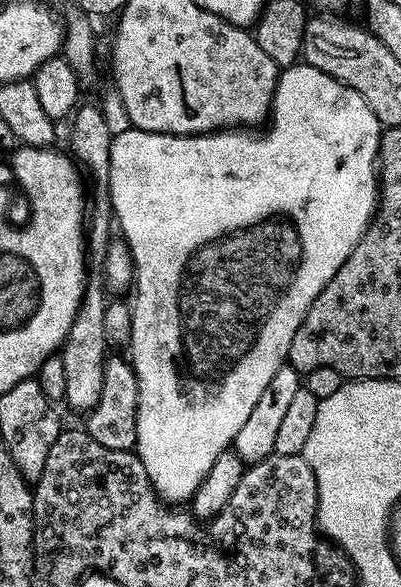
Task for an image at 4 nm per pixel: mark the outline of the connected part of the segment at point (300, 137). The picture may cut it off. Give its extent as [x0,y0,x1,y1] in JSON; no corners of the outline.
[110,63,384,503]

